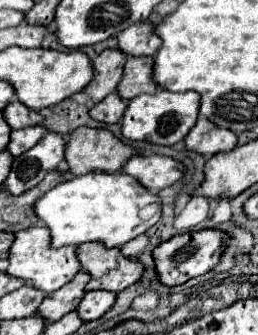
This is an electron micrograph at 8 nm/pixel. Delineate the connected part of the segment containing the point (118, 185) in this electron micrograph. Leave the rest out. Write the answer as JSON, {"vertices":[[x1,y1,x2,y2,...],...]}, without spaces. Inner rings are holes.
{"vertices":[[86,173,82,177,72,177,70,181,64,181,50,189,36,205,36,215,48,225,52,233,52,245,64,247,64,245,82,245,86,241,102,241,106,247,120,247,128,243,130,239,138,237,140,233,148,231,162,215,162,201,156,193,142,187,132,175,122,173]]}

